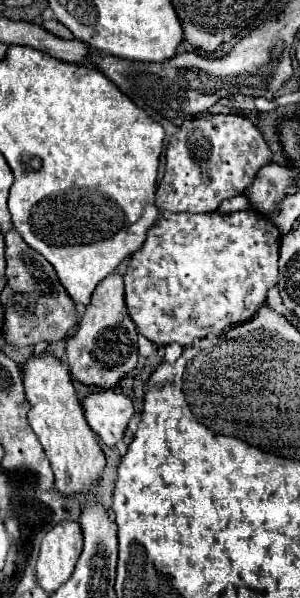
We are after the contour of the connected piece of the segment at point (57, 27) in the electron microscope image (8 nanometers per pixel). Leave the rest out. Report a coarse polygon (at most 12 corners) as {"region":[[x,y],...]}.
{"region":[[45,18],[43,28],[59,38],[73,34],[59,20]]}

